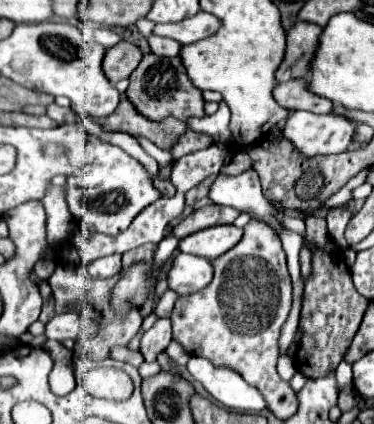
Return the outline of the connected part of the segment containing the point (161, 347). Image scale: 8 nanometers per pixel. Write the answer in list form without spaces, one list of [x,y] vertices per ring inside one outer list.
[[[158,319],[152,329],[148,329],[140,339],[140,353],[147,362],[156,361],[156,357],[166,351],[168,343],[172,341],[172,329],[168,319]]]

